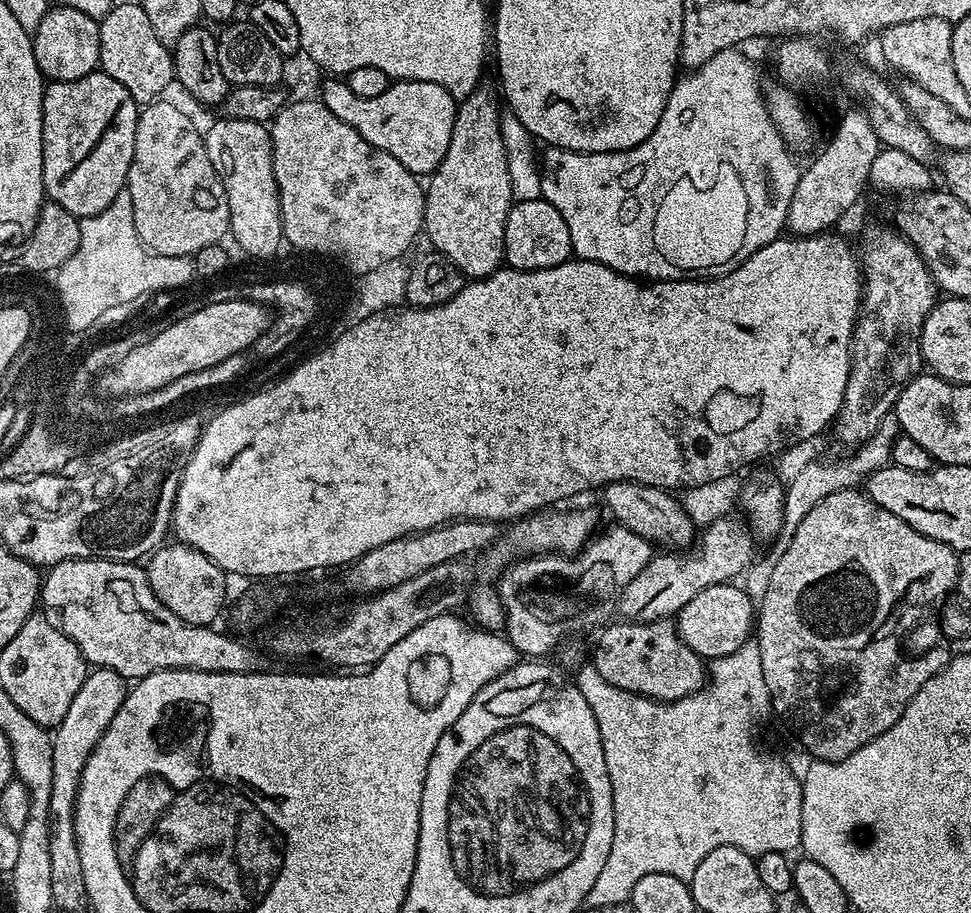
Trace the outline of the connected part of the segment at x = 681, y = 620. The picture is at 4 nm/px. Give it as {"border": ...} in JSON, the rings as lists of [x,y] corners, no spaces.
{"border":[[[729,582],[710,586],[706,590],[702,590],[702,594],[694,594],[694,598],[690,598],[690,602],[686,602],[686,606],[682,606],[682,610],[674,617],[676,633],[680,636],[680,640],[686,642],[686,646],[690,646],[690,650],[694,650],[699,656],[704,657],[705,661],[711,662],[726,654],[732,654],[734,650],[738,650],[738,646],[745,644],[753,635],[754,600],[751,600],[738,585],[739,583]]]}

